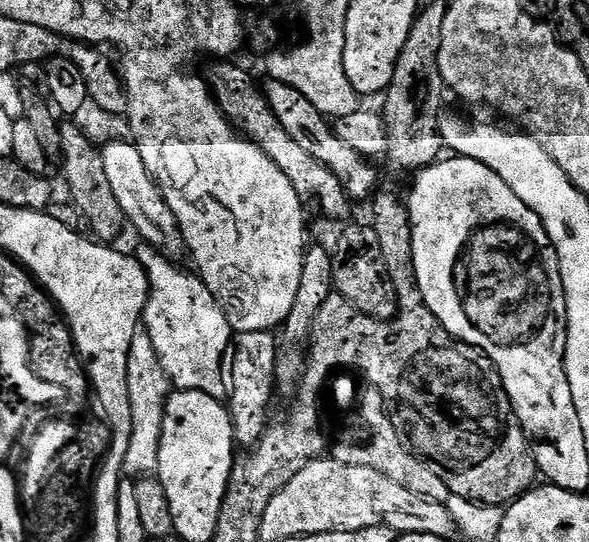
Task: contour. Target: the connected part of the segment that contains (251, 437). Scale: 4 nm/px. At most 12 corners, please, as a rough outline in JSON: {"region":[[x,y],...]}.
{"region":[[235,332],[224,352],[233,438],[260,441],[277,336]]}

